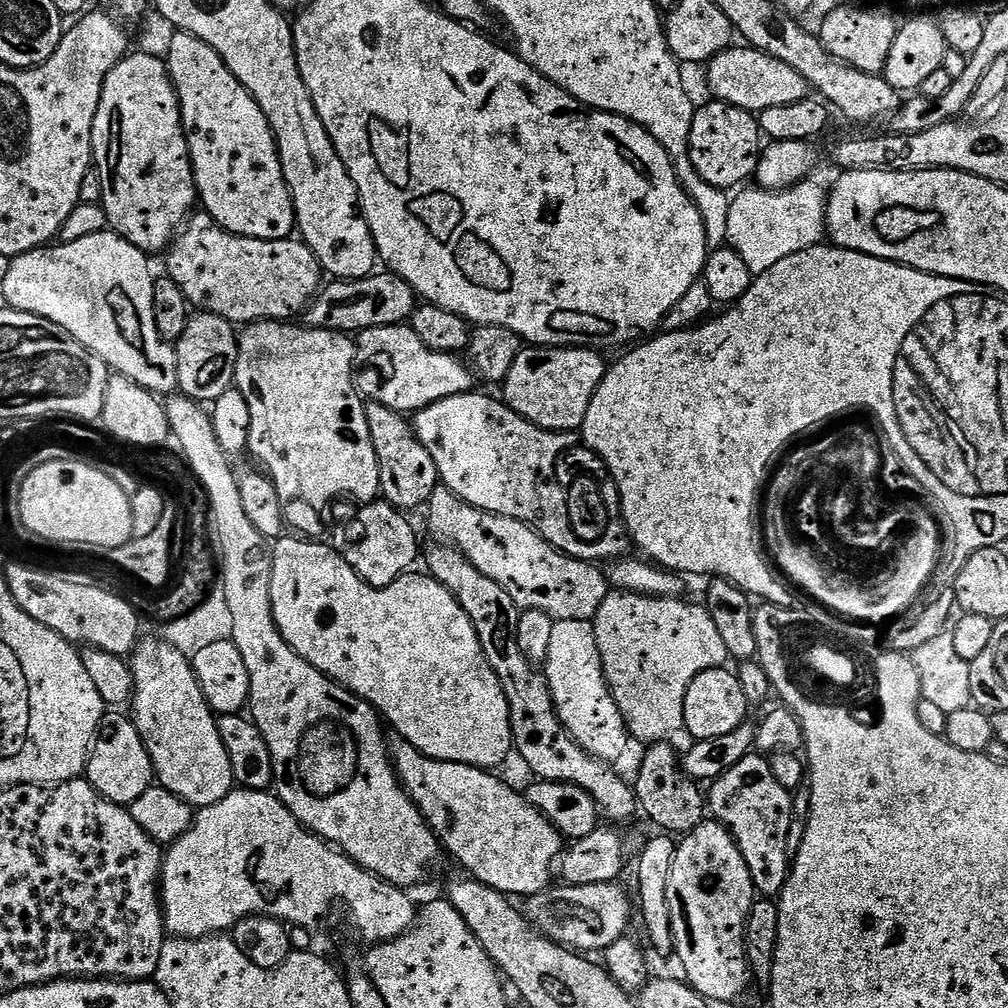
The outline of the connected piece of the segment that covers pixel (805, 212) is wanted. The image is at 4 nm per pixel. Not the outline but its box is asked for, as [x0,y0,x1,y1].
[727,178,828,277]

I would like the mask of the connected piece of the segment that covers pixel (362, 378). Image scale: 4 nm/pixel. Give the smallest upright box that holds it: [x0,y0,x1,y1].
[355,324,477,414]

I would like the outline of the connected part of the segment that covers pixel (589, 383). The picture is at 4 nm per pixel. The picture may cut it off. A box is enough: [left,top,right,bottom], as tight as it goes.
[502,347,606,433]

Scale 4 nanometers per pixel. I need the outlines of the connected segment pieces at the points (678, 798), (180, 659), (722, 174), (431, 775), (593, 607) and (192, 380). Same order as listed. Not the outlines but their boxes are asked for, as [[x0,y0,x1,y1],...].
[[634,742,706,834],[130,638,234,810],[688,99,762,190],[390,735,562,898],[426,487,610,620],[174,311,239,401]]

